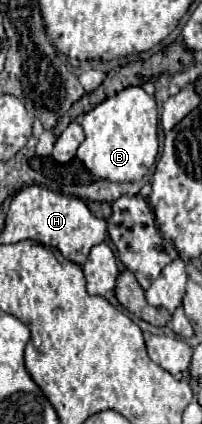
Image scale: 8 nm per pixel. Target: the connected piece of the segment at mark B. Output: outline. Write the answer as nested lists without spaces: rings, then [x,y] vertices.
[[[126,87],[114,97],[80,117],[86,139],[78,147],[78,159],[90,169],[94,177],[114,183],[136,181],[154,165],[158,155],[158,107],[152,95],[142,87]]]

